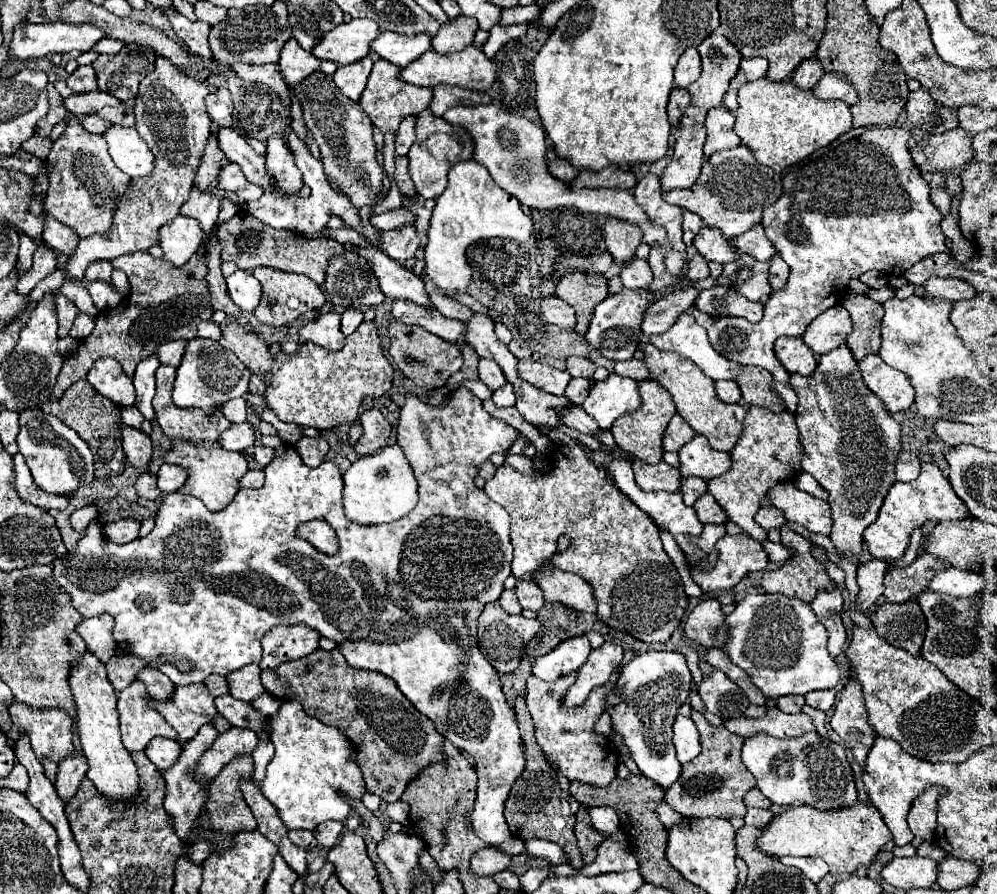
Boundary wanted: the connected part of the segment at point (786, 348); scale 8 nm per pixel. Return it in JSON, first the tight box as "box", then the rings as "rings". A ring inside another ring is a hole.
{"box":[775,336,817,376],"rings":[[[783,336],[775,342],[775,354],[779,362],[791,372],[791,374],[801,374],[801,376],[811,376],[817,360],[815,354],[801,338],[789,338]]]}

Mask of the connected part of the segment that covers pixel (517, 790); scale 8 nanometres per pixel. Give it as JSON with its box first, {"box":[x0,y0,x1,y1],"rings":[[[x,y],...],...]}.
{"box":[505,694,583,870],"rings":[[[519,694],[513,706],[515,714],[517,714],[517,724],[521,730],[521,738],[525,744],[525,754],[527,754],[527,766],[521,774],[521,778],[513,784],[509,798],[505,802],[505,818],[509,824],[509,830],[515,838],[521,838],[523,842],[531,840],[531,838],[543,838],[549,840],[553,844],[559,844],[569,860],[569,864],[577,870],[583,868],[583,860],[581,860],[581,852],[577,848],[577,838],[573,834],[573,826],[575,826],[575,814],[579,810],[579,802],[561,790],[559,780],[557,780],[557,772],[549,766],[547,758],[543,758],[543,750],[539,750],[539,744],[535,742],[533,736],[533,722],[531,722],[531,714],[527,714],[527,706],[525,706],[525,694]]]}

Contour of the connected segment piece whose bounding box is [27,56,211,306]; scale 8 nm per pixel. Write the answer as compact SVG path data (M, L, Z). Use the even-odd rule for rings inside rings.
M157 56L155 70L143 78L139 84L139 94L135 98L135 128L139 136L147 142L155 156L153 172L143 178L133 178L121 196L113 226L107 234L95 234L83 238L77 244L75 254L71 254L63 268L57 266L53 274L43 278L27 296L27 306L35 306L45 294L59 294L65 280L75 280L83 284L85 268L99 260L113 260L121 254L147 252L157 244L159 228L179 214L179 208L187 202L193 188L193 178L201 162L203 150L211 134L211 118L205 110L205 96L209 88L205 82L195 80L175 68L169 58Z

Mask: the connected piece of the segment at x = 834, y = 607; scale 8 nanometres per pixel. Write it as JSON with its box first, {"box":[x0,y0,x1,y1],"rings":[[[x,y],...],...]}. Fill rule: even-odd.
{"box":[811,588,847,658],"rings":[[[839,588],[831,592],[821,590],[817,598],[811,602],[813,614],[829,632],[829,654],[833,658],[843,652],[843,646],[847,642],[847,632],[841,622],[841,608],[843,608],[843,596]]]}

